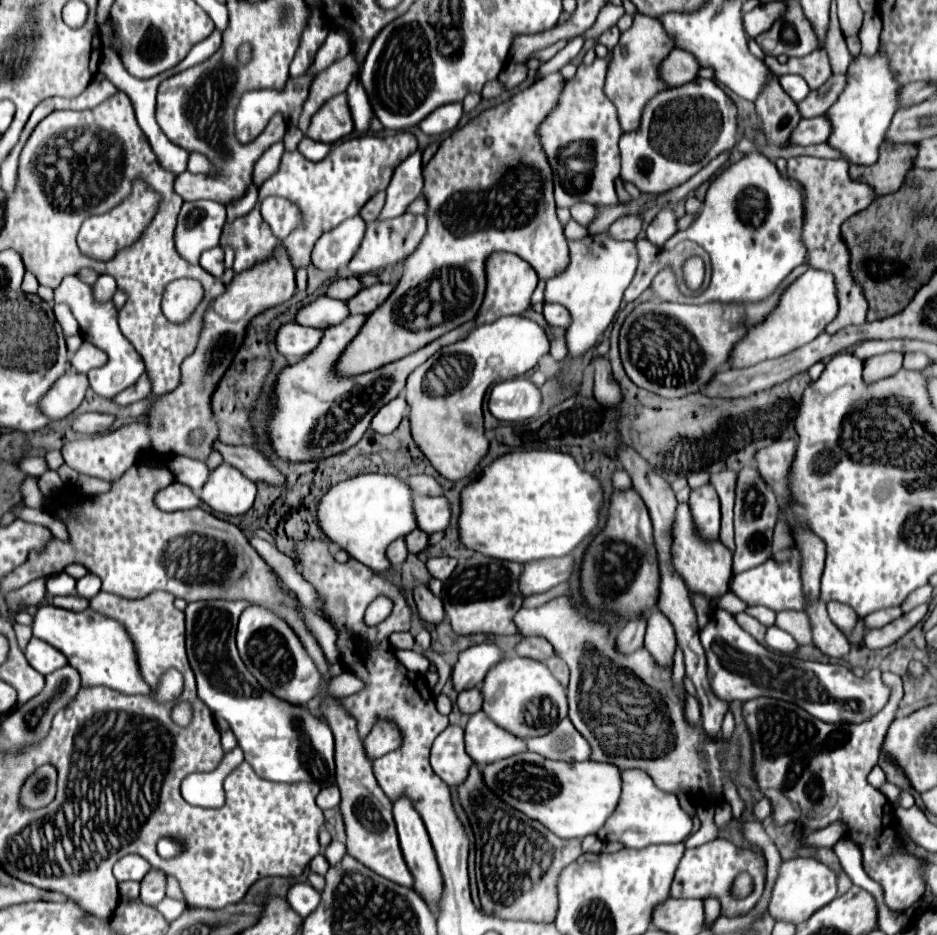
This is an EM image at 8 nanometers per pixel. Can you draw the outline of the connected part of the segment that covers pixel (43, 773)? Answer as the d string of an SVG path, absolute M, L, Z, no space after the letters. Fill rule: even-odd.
M50 764L38 766L22 784L20 806L22 808L44 808L56 796L56 768Z

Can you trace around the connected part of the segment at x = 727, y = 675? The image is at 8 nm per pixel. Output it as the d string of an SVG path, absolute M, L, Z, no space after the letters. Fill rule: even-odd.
M726 610L714 612L712 620L700 632L700 642L706 654L710 690L726 702L772 696L798 704L822 722L860 724L878 714L890 700L890 688L880 680L880 670L874 668L864 678L856 678L850 668L840 664L798 660L794 654L770 652L744 632Z

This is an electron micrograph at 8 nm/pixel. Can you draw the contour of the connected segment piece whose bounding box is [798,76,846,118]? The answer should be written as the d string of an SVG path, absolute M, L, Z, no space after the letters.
M830 76L818 90L810 90L810 96L806 96L800 104L800 116L802 118L816 118L826 112L836 102L836 96L844 90L846 76Z

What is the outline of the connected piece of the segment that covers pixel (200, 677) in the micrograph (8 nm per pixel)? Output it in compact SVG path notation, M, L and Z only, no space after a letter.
M198 600L186 606L186 652L190 666L196 674L198 696L212 710L216 718L228 720L232 732L244 750L246 762L254 772L270 782L314 782L326 788L336 782L334 778L334 736L324 720L308 712L304 706L294 706L284 700L276 700L272 694L258 686L256 678L240 662L238 650L234 650L234 632L240 614L250 606L248 600Z

